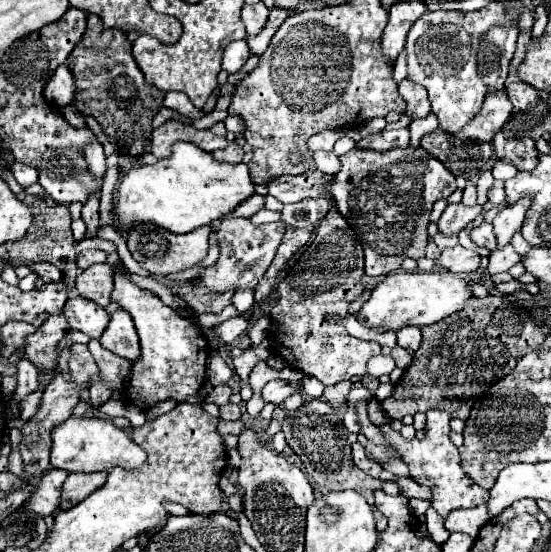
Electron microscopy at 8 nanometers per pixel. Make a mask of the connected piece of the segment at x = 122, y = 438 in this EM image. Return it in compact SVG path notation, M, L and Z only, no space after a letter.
M71 416L51 432L53 448L51 448L51 466L63 468L67 472L101 472L113 466L121 466L125 470L139 468L147 460L147 452L135 444L129 434L121 428L115 428L107 418L93 416Z

